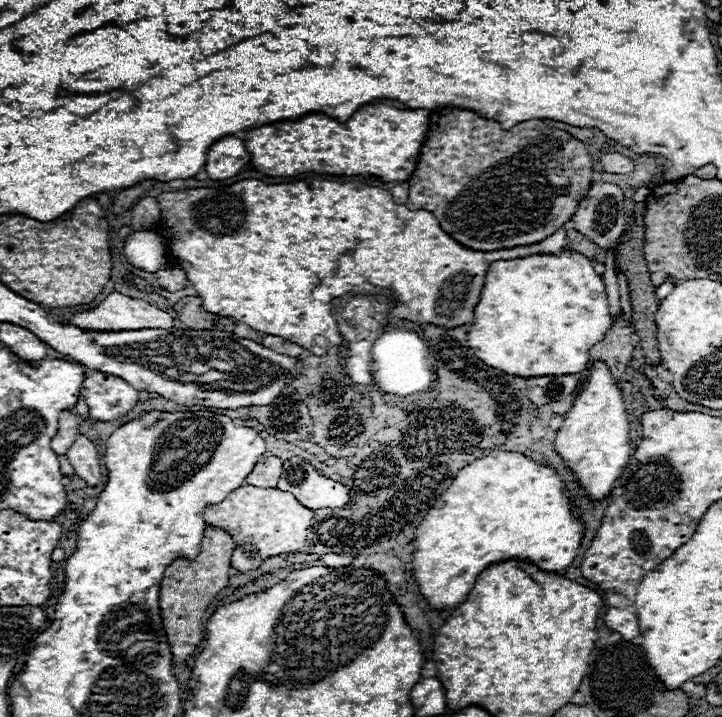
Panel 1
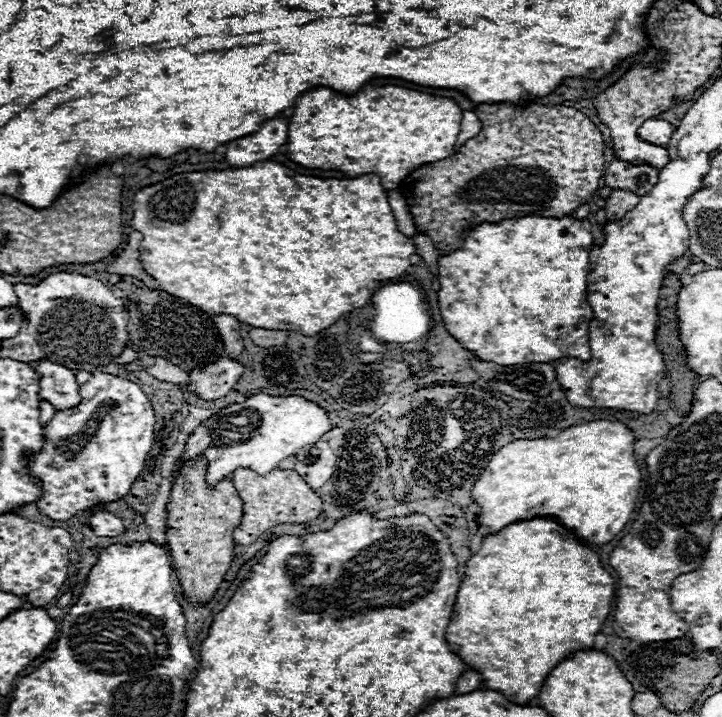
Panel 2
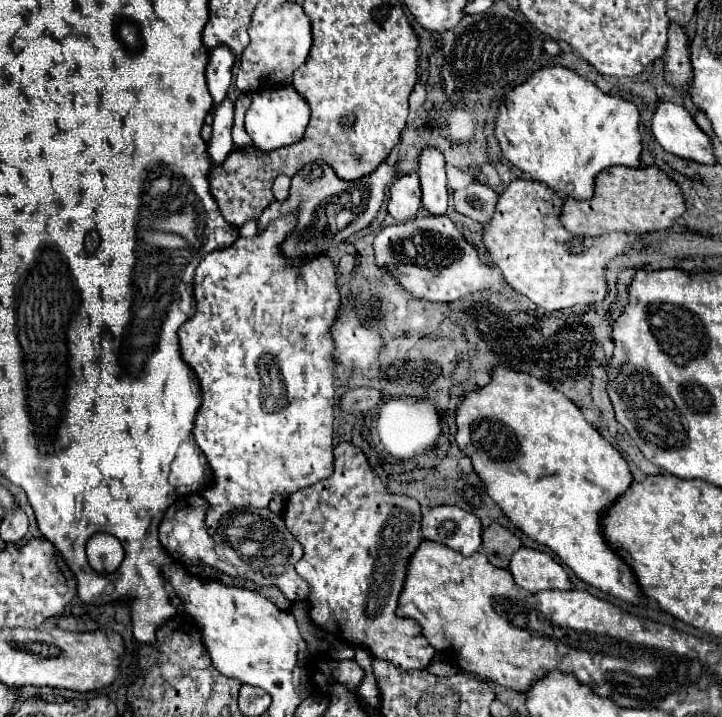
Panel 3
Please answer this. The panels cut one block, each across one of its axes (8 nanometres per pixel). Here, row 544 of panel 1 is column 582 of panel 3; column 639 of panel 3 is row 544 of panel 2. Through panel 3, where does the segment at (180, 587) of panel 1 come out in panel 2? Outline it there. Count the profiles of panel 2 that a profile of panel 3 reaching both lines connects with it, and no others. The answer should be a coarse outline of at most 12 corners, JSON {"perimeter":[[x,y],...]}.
{"perimeter":[[206,458],[174,478],[166,540],[184,596],[208,604],[242,500]]}

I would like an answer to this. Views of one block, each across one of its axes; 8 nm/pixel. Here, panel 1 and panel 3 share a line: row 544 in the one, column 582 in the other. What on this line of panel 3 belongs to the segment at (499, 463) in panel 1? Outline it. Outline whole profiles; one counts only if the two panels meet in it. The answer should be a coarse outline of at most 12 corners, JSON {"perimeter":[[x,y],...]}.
{"perimeter":[[494,368],[458,448],[516,528],[642,602],[598,526],[632,474],[576,404]]}

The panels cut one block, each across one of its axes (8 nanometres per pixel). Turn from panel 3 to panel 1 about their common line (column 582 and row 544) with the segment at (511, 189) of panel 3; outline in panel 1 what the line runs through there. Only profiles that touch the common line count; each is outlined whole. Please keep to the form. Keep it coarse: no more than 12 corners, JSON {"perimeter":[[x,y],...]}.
{"perimeter":[[240,486],[204,510],[238,544],[232,568],[300,552],[314,512],[278,488]]}

